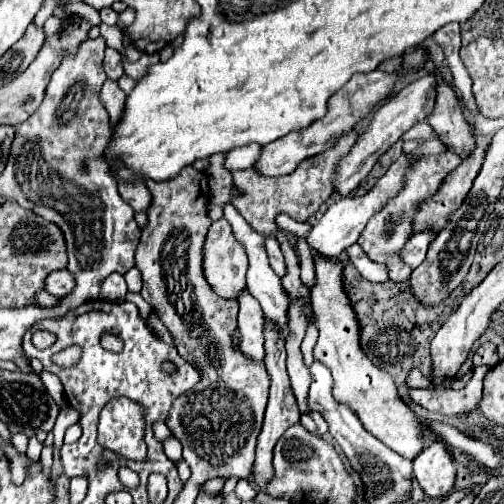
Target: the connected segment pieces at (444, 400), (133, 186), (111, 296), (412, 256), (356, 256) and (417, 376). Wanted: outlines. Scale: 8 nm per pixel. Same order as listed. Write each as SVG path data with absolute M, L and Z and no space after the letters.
M481 365L475 367L475 375L463 389L443 387L439 391L433 389L409 389L405 401L417 403L431 413L439 413L445 417L451 415L465 415L479 409L479 399L483 399L483 377L491 367Z
M119 183L119 195L135 211L147 211L147 207L151 203L151 193L145 187L145 183Z
M115 273L115 275L109 275L103 281L103 287L101 287L99 297L105 299L105 301L123 301L125 299L125 293L127 293L127 285L125 285L123 275L121 273Z
M417 233L417 235L413 235L413 237L405 243L403 251L399 253L401 261L403 261L405 265L409 265L411 269L419 267L419 265L423 263L423 259L425 259L425 253L427 253L429 243L433 241L431 237L433 237L431 233Z
M357 243L351 245L351 247L347 249L347 253L349 253L353 265L357 267L357 271L359 271L365 279L369 279L369 281L373 281L373 283L385 283L385 281L389 281L387 265L377 263L377 261L371 261L371 259L367 257L367 253L365 253Z
M411 369L409 377L407 377L407 385L409 387L429 387L431 381L429 381L429 377L423 377L419 369Z

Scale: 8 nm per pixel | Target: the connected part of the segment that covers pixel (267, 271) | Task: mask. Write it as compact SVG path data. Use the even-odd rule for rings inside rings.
M227 205L223 207L223 217L231 223L233 231L235 231L235 237L239 239L239 243L243 243L243 249L249 257L249 269L247 269L247 289L251 291L251 295L259 301L263 313L267 319L275 319L281 323L283 327L283 337L289 337L289 327L287 327L287 297L283 293L283 287L281 287L281 279L275 275L275 271L271 269L269 265L269 259L267 259L267 253L265 253L265 245L263 245L263 237L253 231L247 221L239 215L239 211L235 211L233 205Z

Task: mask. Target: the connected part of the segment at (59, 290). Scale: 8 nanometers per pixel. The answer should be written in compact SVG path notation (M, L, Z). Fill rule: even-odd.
M67 269L63 271L51 271L51 275L47 275L47 283L45 283L45 291L55 295L55 297L63 297L69 291L73 291L75 281L71 277L71 273Z

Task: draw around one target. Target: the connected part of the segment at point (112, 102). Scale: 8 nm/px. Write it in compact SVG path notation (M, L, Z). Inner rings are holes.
M107 79L101 89L101 101L103 101L105 109L109 111L109 119L111 119L111 127L113 127L115 123L119 123L119 115L123 115L127 95L121 91L121 87L115 81Z

